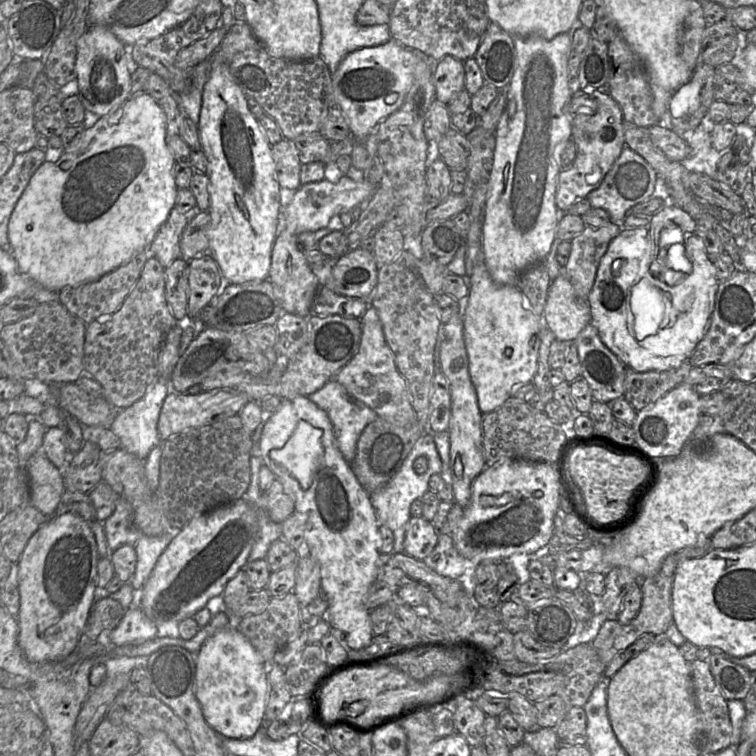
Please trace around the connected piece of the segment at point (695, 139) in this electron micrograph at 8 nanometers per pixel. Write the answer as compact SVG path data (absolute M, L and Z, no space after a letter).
M707 113L695 129L682 133L682 138L690 146L691 152L681 164L688 171L704 173L717 180L717 166L721 152L715 150L711 144L710 133L714 124Z

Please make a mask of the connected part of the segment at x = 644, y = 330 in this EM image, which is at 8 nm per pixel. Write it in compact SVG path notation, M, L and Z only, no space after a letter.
M640 280L631 290L631 310L634 337L642 341L655 334L660 329L665 311L660 290L647 280Z

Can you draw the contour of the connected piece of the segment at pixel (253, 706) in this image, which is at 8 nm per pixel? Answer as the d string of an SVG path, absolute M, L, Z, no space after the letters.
M237 622L234 623L234 627L226 627L216 631L211 637L206 639L196 654L195 695L200 702L207 723L222 738L249 739L252 738L263 725L265 725L265 712L268 703L268 664L266 664L247 637L237 629Z

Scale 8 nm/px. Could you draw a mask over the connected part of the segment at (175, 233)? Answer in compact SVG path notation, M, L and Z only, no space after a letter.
M175 205L150 244L152 256L157 258L164 268L181 258L180 238L188 222L185 213Z

